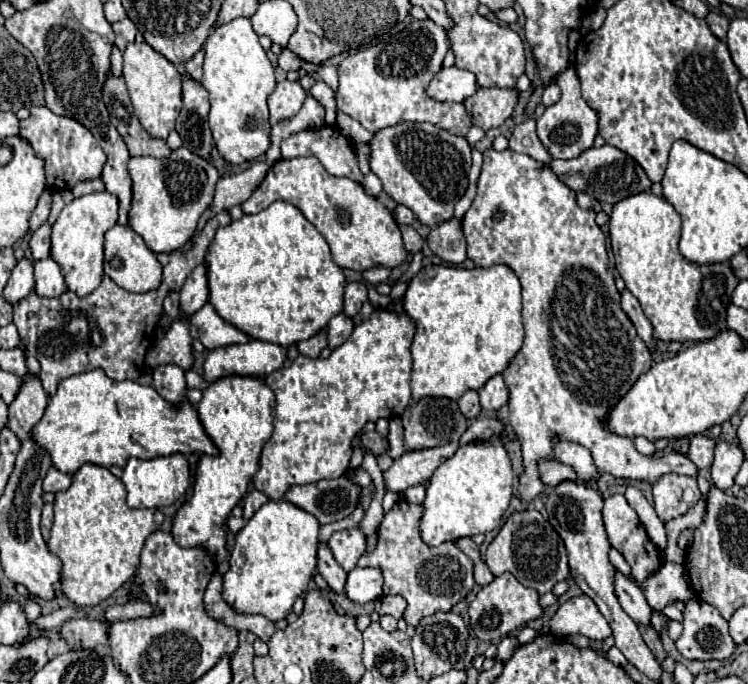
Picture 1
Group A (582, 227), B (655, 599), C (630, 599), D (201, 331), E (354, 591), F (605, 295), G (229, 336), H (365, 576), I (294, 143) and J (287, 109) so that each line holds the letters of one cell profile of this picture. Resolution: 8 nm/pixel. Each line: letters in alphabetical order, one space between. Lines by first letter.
A F
B
C
D G
E H
I
J

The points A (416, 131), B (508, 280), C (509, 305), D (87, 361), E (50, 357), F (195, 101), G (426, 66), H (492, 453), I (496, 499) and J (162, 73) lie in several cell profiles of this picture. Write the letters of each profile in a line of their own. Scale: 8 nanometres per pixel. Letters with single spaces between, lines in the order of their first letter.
A
B C
D E
F
G
H I
J

